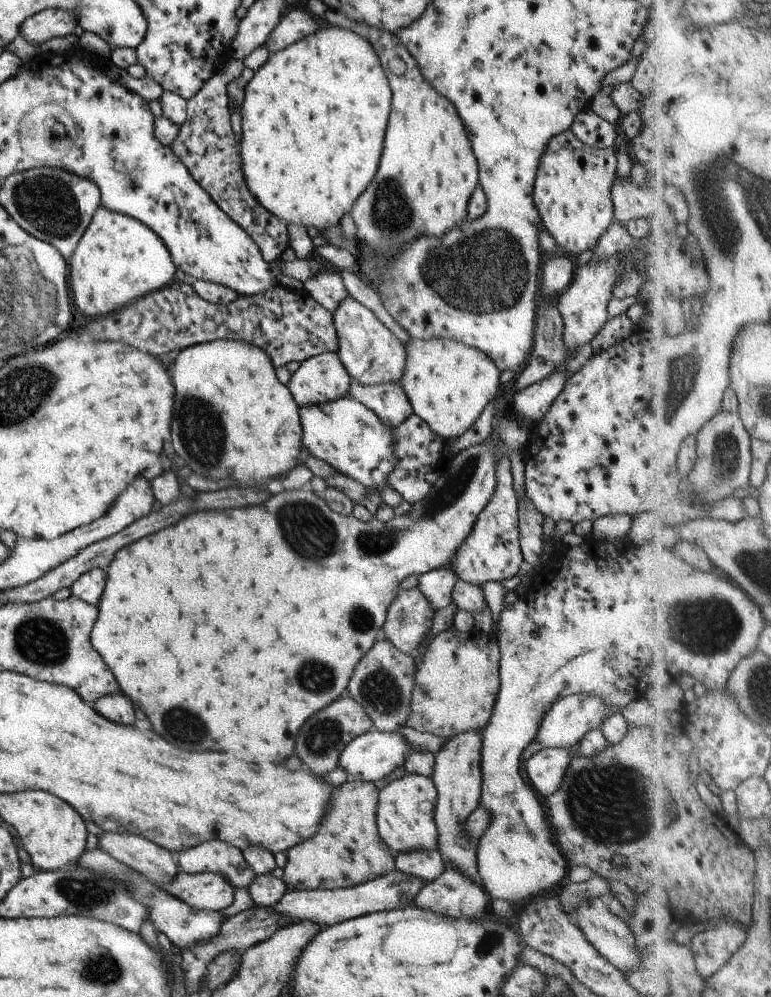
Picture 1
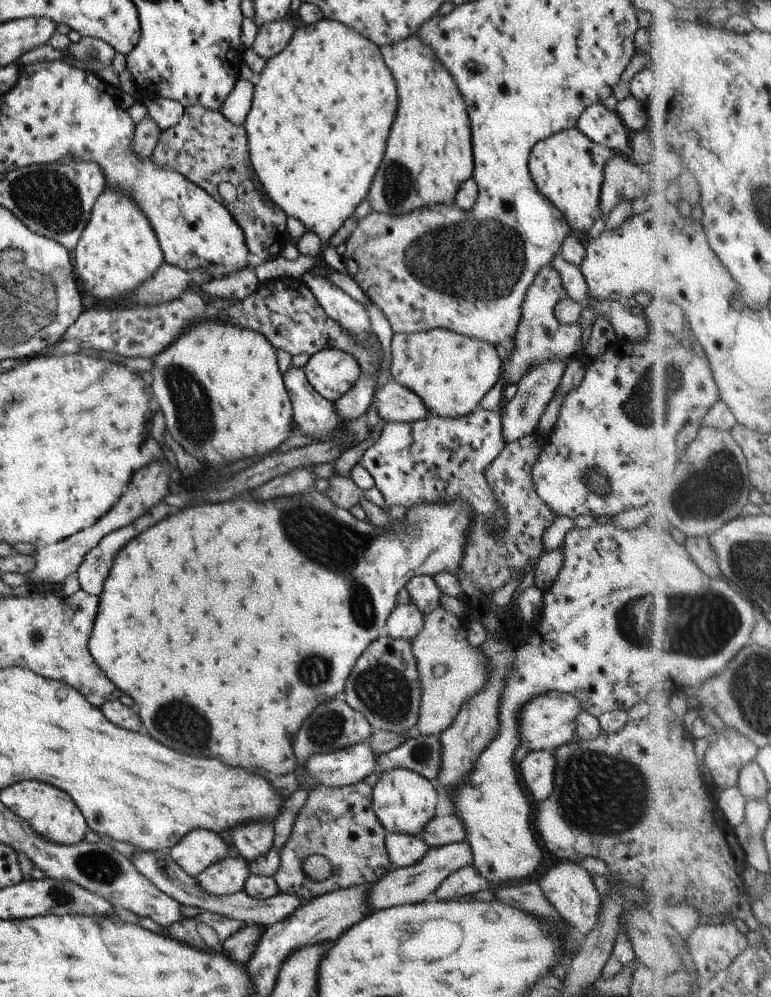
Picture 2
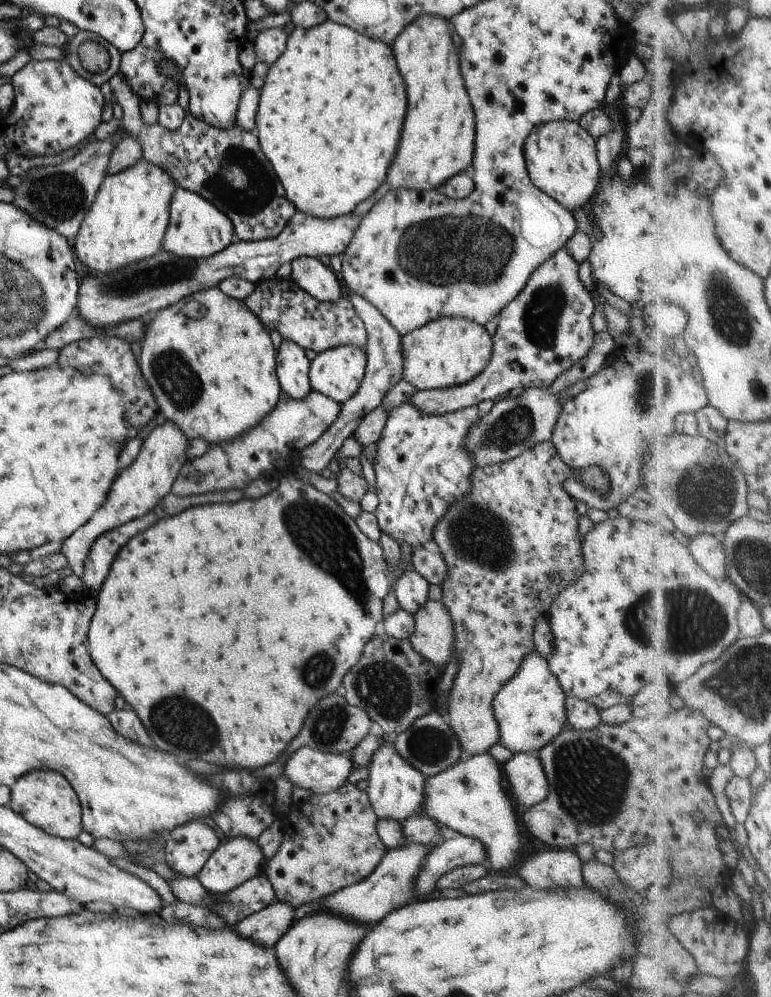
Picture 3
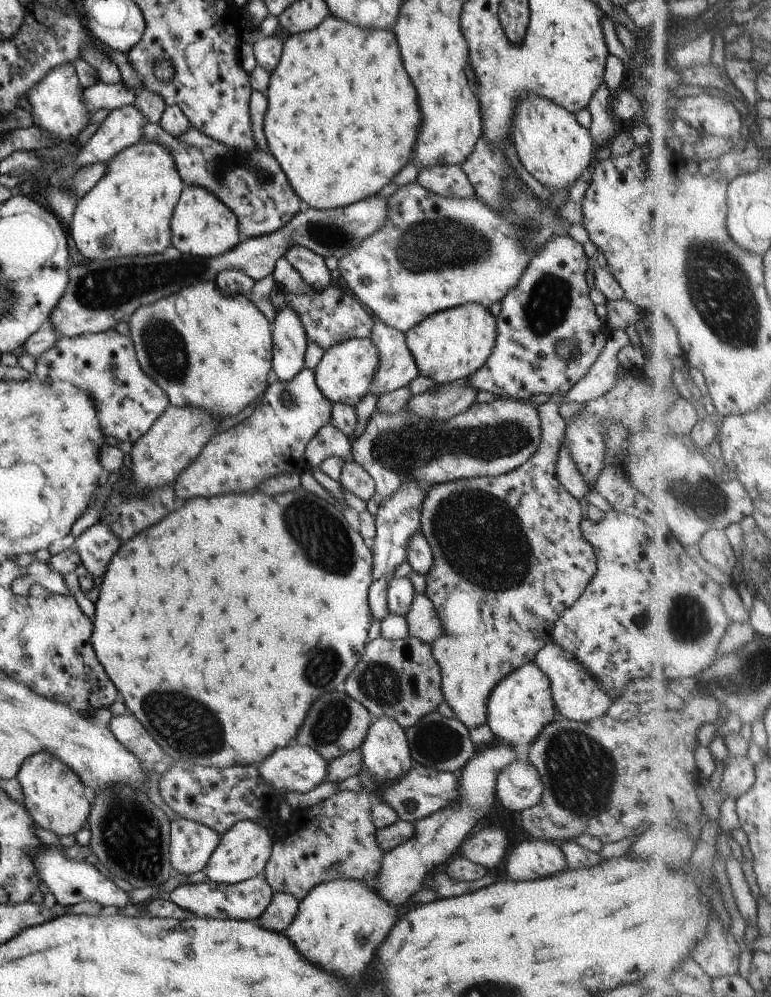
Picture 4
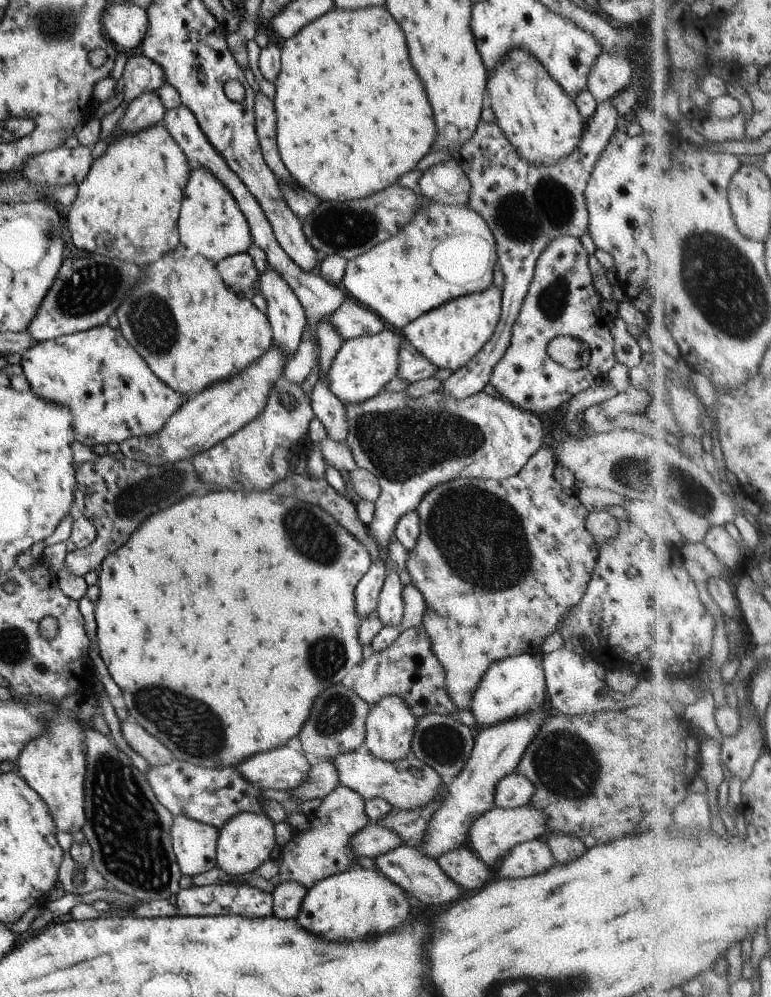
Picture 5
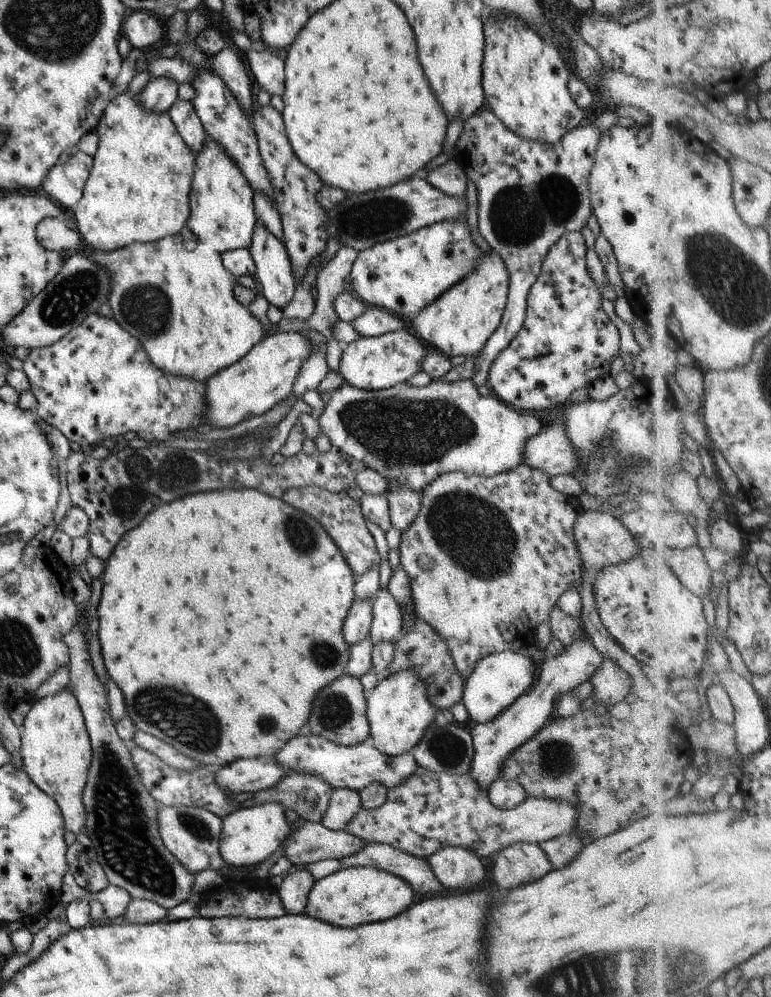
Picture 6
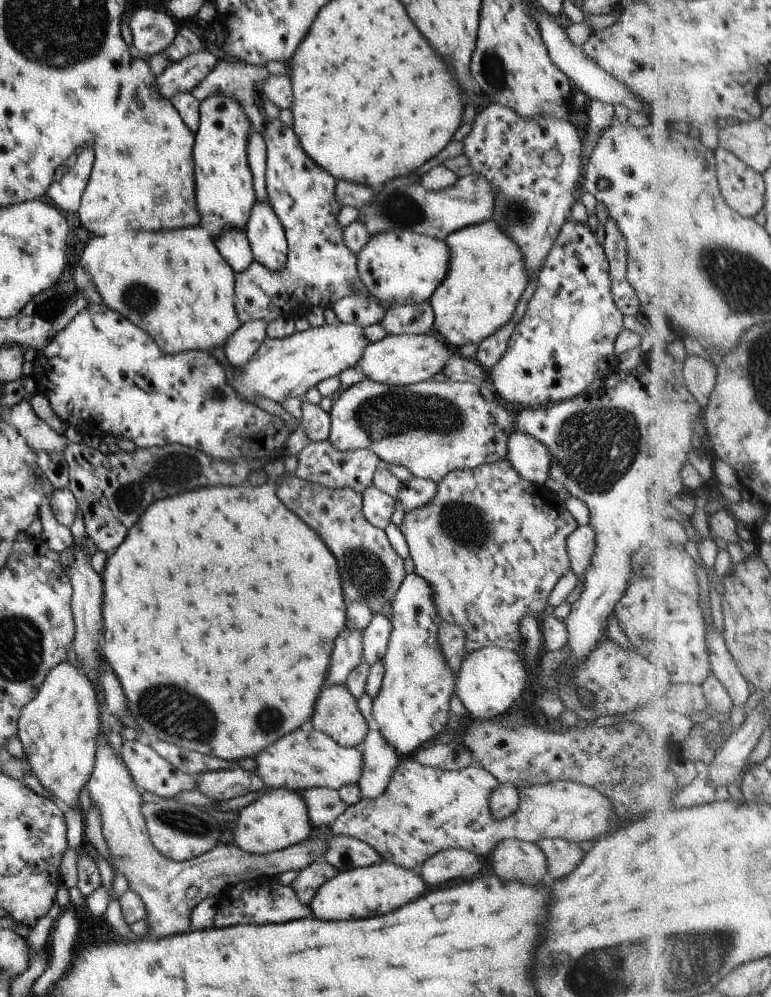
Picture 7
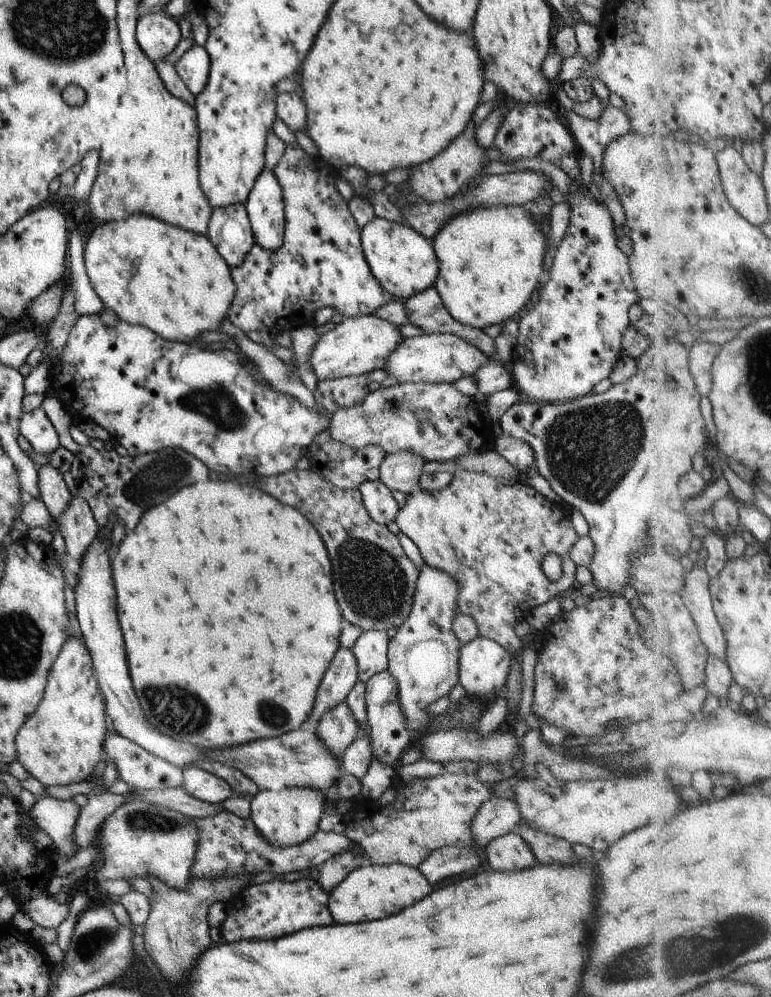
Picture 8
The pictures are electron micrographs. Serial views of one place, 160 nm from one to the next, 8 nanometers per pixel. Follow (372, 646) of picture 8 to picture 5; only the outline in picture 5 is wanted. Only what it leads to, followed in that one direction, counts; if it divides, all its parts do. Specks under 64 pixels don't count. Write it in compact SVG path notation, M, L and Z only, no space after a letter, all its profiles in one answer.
M387 557L385 560L385 572L387 572L381 589L377 596L375 613L382 626L400 627L402 616L402 590L403 586L399 581L395 570L391 568L391 561Z

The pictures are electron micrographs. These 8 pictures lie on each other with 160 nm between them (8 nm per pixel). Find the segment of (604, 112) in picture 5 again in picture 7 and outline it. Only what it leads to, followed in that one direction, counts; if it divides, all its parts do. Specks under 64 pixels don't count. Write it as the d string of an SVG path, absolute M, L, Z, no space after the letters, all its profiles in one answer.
M497 102L481 106L472 120L473 126L463 142L462 154L469 158L474 171L486 178L494 192L494 207L489 219L497 223L502 233L517 243L524 254L524 267L529 280L531 271L543 262L560 226L569 218L569 208L575 202L575 186L579 178L581 143L577 130L568 121L549 115L525 118L513 109Z

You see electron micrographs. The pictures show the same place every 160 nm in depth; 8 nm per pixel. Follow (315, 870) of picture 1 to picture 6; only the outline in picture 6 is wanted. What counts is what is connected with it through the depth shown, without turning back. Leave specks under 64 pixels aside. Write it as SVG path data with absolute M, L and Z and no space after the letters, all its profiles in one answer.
M348 788L332 789L321 824L332 831L343 831L346 822L361 807L360 796Z

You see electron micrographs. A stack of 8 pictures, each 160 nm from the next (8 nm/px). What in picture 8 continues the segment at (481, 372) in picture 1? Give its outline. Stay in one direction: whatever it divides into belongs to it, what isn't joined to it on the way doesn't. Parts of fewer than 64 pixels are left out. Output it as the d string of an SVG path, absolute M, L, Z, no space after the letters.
M521 205L473 207L449 217L431 238L432 249L438 264L433 290L437 292L450 317L473 328L487 328L504 323L529 306L531 295L538 290L539 274L546 252L547 226L539 226Z

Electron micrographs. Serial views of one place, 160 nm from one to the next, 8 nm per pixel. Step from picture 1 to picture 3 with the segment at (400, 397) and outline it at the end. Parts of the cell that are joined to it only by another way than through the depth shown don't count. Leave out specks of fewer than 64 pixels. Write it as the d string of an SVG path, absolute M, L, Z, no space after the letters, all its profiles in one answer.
M563 245L556 253L545 259L525 281L521 290L512 301L506 302L497 315L497 326L492 336L492 351L480 374L466 383L451 385L447 388L415 391L407 403L411 403L420 413L442 415L457 409L472 407L482 400L492 401L507 397L515 388L545 389L564 373L571 365L575 365L589 352L594 341L592 329L593 301L585 286L577 277L578 262L570 257Z

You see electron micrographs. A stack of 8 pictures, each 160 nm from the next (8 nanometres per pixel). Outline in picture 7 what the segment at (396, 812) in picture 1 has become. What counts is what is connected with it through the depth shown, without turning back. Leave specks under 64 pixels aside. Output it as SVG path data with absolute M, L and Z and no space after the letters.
M407 573L402 580L402 583L399 585L395 596L393 597L391 606L391 626L392 629L390 630L388 641L386 644L386 651L382 658L382 665L384 668L384 675L381 681L381 686L377 696L372 700L372 723L375 723L375 726L380 730L380 733L383 735L383 738L396 750L396 753L401 758L402 755L400 754L409 754L409 752L413 752L413 750L417 750L419 747L423 747L427 745L428 742L433 740L435 737L438 736L438 733L441 730L445 729L445 725L447 722L447 715L450 711L449 701L451 695L454 692L454 682L456 676L454 672L449 668L449 665L445 662L443 653L441 652L438 640L437 640L437 631L438 626L443 622L441 617L437 614L436 608L434 607L433 602L433 593L429 583L424 579L421 578L418 574Z

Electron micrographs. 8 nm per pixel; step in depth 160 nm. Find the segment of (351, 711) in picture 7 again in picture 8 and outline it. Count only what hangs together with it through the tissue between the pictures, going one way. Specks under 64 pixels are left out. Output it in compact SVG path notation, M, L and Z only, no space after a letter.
M344 702L326 710L314 730L315 736L336 759L340 758L358 733L356 720Z

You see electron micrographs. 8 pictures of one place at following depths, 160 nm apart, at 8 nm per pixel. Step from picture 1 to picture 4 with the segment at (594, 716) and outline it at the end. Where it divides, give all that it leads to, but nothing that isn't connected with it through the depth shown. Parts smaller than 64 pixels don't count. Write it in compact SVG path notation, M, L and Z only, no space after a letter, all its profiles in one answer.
M534 661L525 662L506 674L491 689L486 702L486 722L496 740L525 750L539 731L554 717L549 681Z

